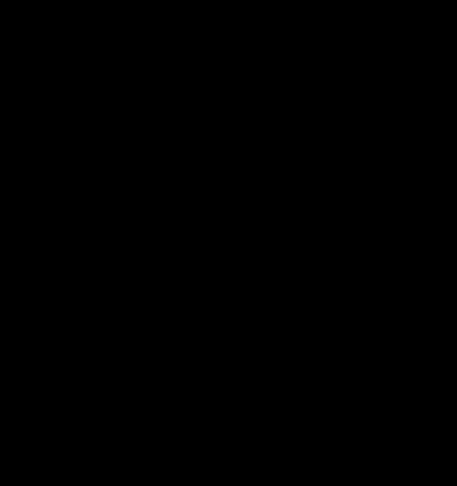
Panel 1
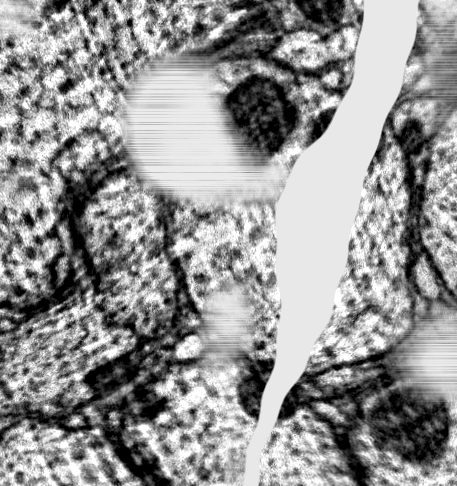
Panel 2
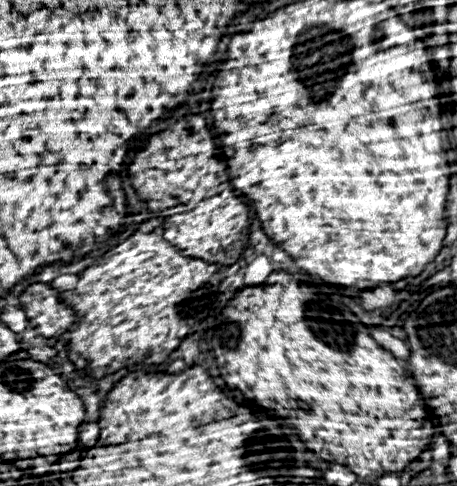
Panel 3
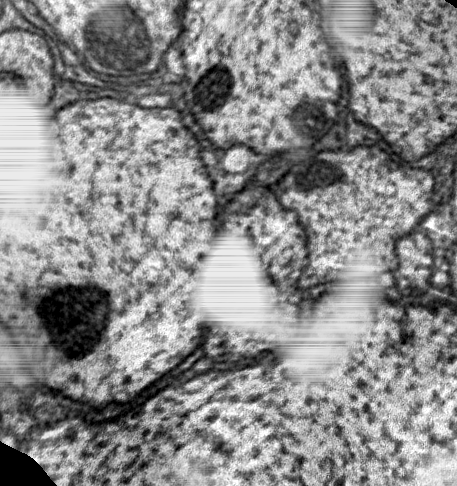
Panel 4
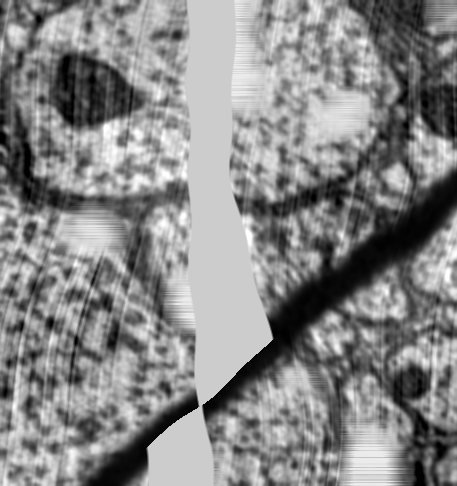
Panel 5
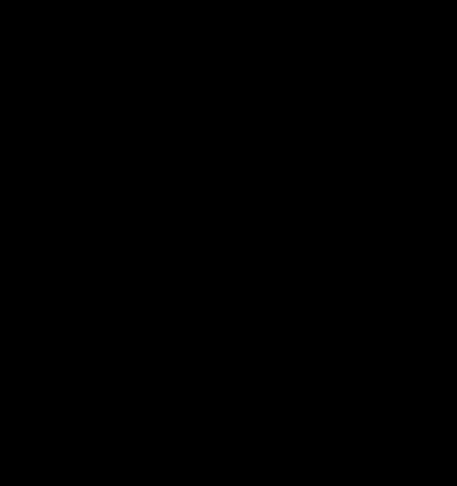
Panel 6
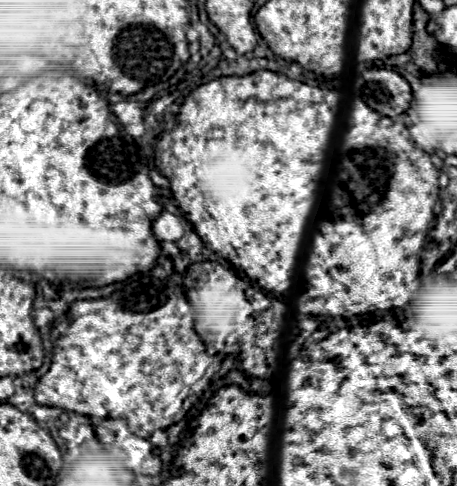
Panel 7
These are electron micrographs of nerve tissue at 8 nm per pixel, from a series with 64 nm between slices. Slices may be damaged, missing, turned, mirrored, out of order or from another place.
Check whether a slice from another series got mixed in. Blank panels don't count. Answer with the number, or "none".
none

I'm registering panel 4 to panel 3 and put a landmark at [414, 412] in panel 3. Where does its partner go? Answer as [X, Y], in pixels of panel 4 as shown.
[200, 4]

